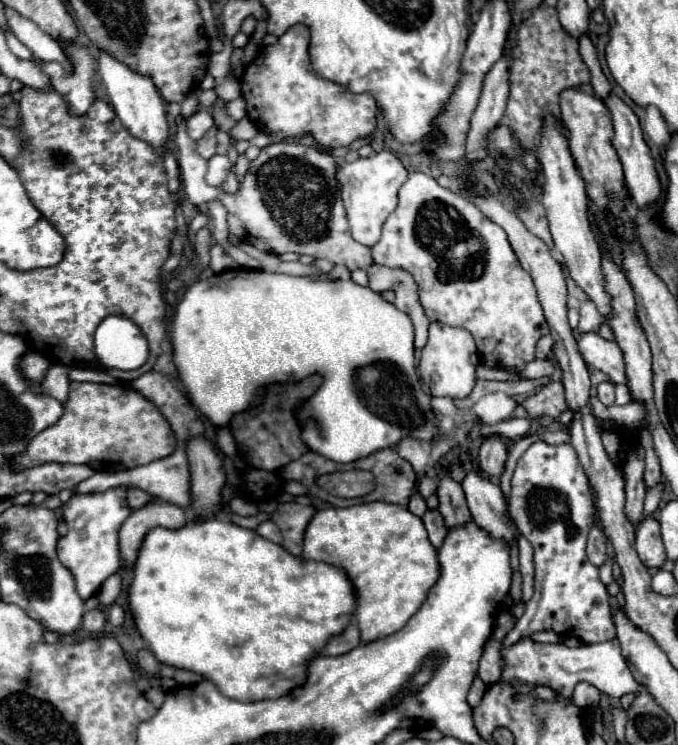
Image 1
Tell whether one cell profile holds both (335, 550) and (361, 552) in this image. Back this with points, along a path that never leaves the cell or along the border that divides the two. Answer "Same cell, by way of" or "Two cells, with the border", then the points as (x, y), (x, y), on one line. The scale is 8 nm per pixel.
Same cell, by way of (348, 550)

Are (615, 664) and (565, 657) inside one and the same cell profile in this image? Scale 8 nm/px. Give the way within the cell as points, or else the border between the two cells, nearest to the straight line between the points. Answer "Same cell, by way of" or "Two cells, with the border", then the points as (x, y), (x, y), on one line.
Same cell, by way of (590, 653)

